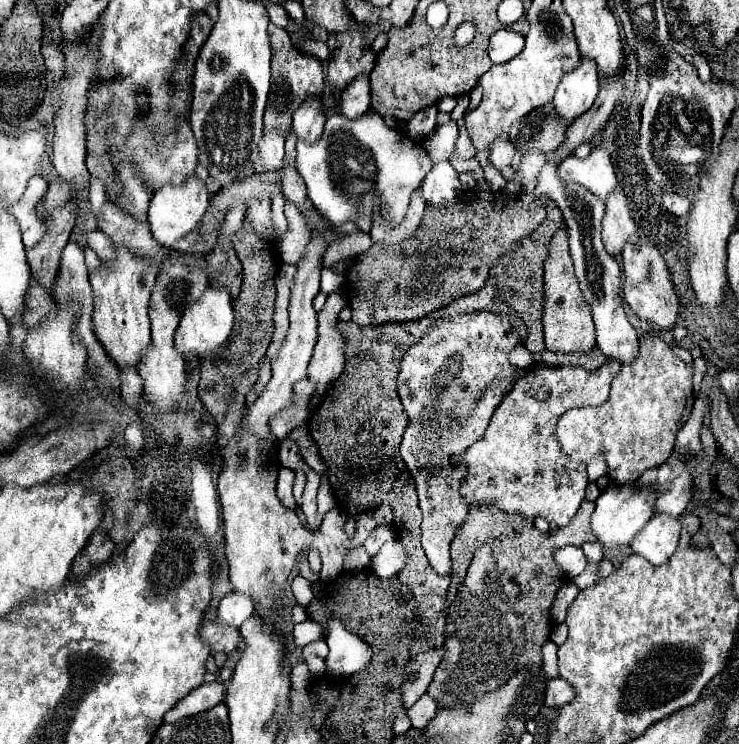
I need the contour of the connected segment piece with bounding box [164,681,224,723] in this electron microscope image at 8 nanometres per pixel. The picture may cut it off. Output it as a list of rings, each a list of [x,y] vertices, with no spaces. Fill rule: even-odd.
[[[220,681],[204,683],[198,689],[194,689],[192,693],[188,693],[186,699],[182,699],[182,703],[178,703],[174,709],[170,709],[170,713],[166,713],[166,717],[164,717],[164,723],[176,723],[182,717],[198,715],[206,709],[216,707],[222,701],[224,701],[224,685]]]

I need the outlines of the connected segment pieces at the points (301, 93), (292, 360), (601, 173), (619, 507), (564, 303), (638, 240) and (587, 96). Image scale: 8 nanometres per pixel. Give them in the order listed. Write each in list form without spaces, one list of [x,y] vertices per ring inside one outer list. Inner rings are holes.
[[[268,25],[268,35],[272,41],[272,89],[264,113],[264,129],[266,131],[280,131],[286,135],[292,125],[292,113],[298,105],[312,95],[322,93],[324,89],[324,69],[318,57],[302,53],[294,47],[288,33],[276,25]]]
[[[312,229],[312,239],[306,247],[304,257],[298,263],[298,273],[294,277],[294,284],[291,288],[291,298],[289,304],[289,329],[285,337],[285,341],[280,347],[277,357],[272,359],[272,379],[266,385],[264,393],[260,393],[260,397],[256,399],[256,403],[248,409],[246,415],[246,429],[256,433],[262,431],[268,423],[268,419],[278,413],[280,409],[288,407],[290,395],[292,395],[292,383],[298,379],[306,377],[306,365],[312,357],[314,346],[317,338],[317,312],[313,308],[313,299],[320,291],[320,269],[322,269],[322,255],[328,247],[330,239],[320,231],[320,229]]]
[[[594,147],[586,159],[578,159],[574,155],[566,157],[558,165],[558,175],[564,181],[580,183],[603,201],[606,201],[618,184],[610,153],[604,147]]]
[[[610,483],[610,487],[606,487],[602,491],[602,495],[596,501],[596,509],[592,515],[592,529],[598,537],[598,541],[604,547],[616,547],[616,549],[626,549],[630,545],[630,541],[634,539],[634,535],[650,521],[650,517],[654,515],[654,507],[656,507],[656,499],[658,493],[650,487],[640,487],[640,485],[614,485]]]
[[[568,291],[568,297],[550,297],[544,309],[544,341],[546,349],[552,353],[592,353],[596,345],[594,321],[590,317],[590,309],[582,301],[582,291]]]
[[[634,235],[626,241],[622,251],[622,269],[624,269],[624,301],[632,309],[632,313],[648,321],[648,325],[656,331],[672,331],[678,319],[678,297],[674,285],[670,281],[670,271],[658,251],[658,247],[646,237]]]
[[[582,57],[580,63],[562,77],[552,99],[554,111],[564,121],[574,121],[594,105],[598,89],[598,65],[592,59]]]

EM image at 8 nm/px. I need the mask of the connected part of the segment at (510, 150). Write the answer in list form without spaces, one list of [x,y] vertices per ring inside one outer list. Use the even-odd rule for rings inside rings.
[[[500,135],[492,141],[490,145],[490,161],[496,169],[502,169],[502,167],[508,167],[510,161],[514,157],[514,145],[510,143],[510,139],[506,135]]]

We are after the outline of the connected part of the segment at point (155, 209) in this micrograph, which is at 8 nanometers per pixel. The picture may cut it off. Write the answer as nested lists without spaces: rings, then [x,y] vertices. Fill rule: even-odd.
[[[188,177],[184,183],[180,185],[166,185],[162,189],[158,189],[150,201],[150,209],[148,209],[148,221],[150,221],[150,229],[154,239],[168,247],[178,241],[180,237],[188,235],[190,231],[194,231],[194,227],[200,223],[204,211],[208,209],[210,203],[210,193],[204,181],[200,181],[198,177]]]

